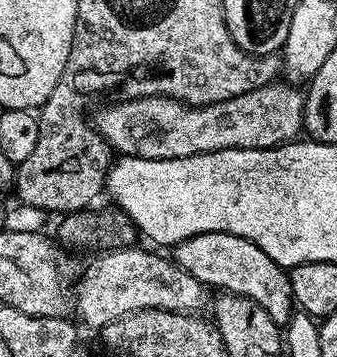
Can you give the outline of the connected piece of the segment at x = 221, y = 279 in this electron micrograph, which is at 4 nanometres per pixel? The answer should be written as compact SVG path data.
M227 232L196 234L172 247L171 258L206 288L255 300L255 304L259 304L259 308L263 308L263 312L267 312L267 316L271 316L279 327L288 326L295 313L286 267L275 264L275 260L271 260L271 256L267 256L267 252L251 240L231 236Z

